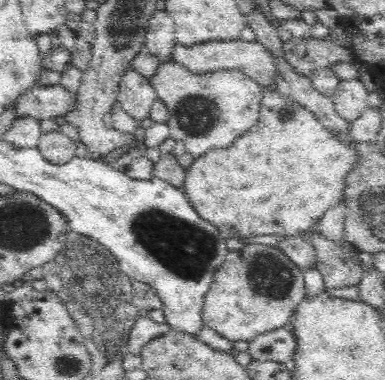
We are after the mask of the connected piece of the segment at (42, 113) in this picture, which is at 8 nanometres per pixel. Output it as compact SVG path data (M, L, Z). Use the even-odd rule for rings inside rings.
M34 84L18 98L18 116L36 116L40 120L55 118L61 120L75 105L75 95L61 86L39 86Z

